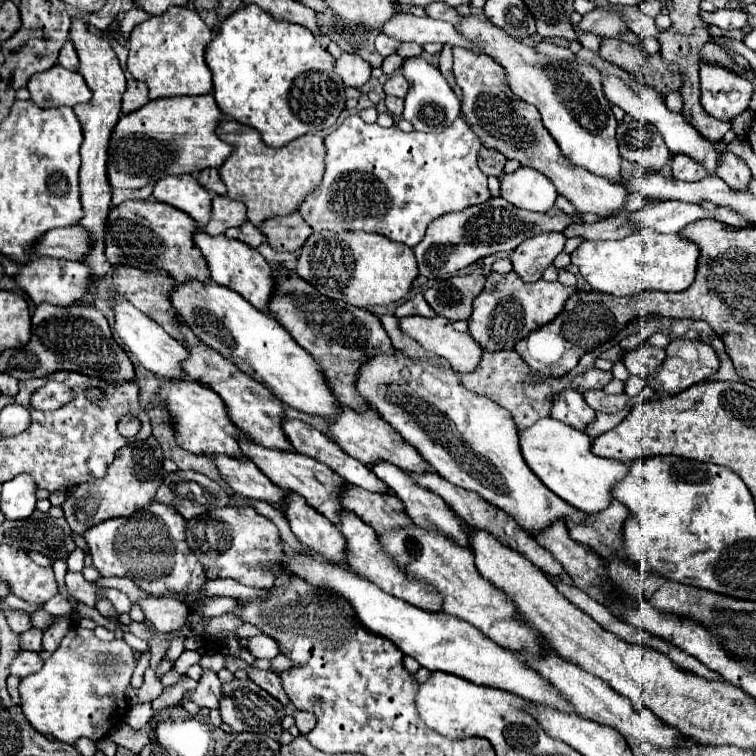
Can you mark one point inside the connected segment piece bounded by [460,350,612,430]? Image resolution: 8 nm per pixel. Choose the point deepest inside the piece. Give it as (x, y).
(501, 376)

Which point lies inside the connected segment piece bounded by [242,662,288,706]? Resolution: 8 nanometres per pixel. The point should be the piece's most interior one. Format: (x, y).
(267, 680)

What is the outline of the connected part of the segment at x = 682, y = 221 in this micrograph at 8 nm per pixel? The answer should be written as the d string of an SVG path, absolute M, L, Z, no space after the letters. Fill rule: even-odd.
M656 202L652 206L646 206L632 214L632 232L642 228L652 228L656 232L680 232L682 226L702 220L702 218L716 218L722 220L734 228L750 226L744 218L738 218L738 214L730 214L728 210L706 210L702 206L694 204L682 204L682 202Z

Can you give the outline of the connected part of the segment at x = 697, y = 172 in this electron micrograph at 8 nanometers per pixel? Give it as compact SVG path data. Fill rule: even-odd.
M676 154L672 158L672 176L684 182L696 182L706 176L706 170L694 158L686 154Z

